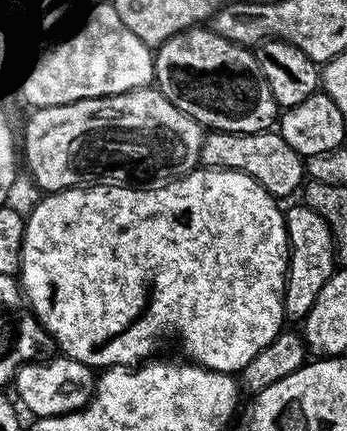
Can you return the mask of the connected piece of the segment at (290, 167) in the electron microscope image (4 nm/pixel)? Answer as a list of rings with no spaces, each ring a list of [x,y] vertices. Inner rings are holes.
[[[210,132],[205,135],[202,144],[203,167],[211,170],[239,170],[252,176],[275,198],[285,200],[289,194],[303,189],[307,177],[306,164],[301,154],[288,145],[277,132],[265,134],[220,134]]]

